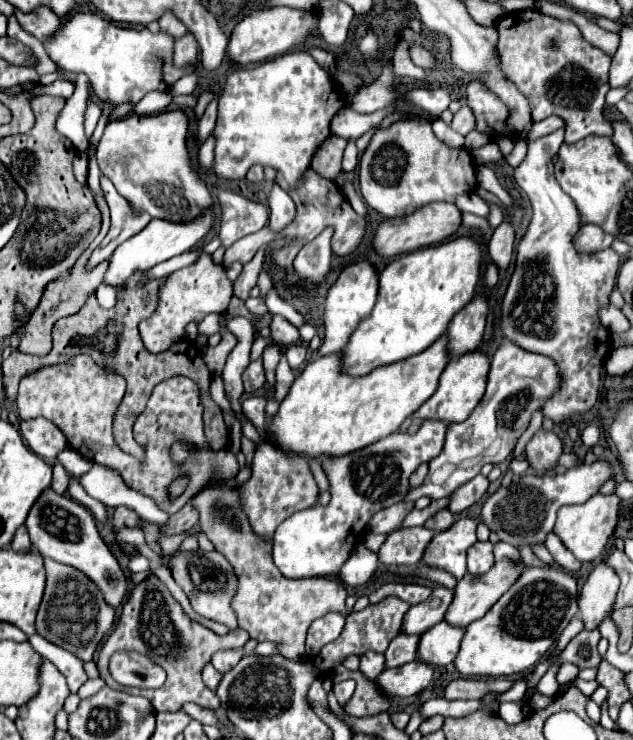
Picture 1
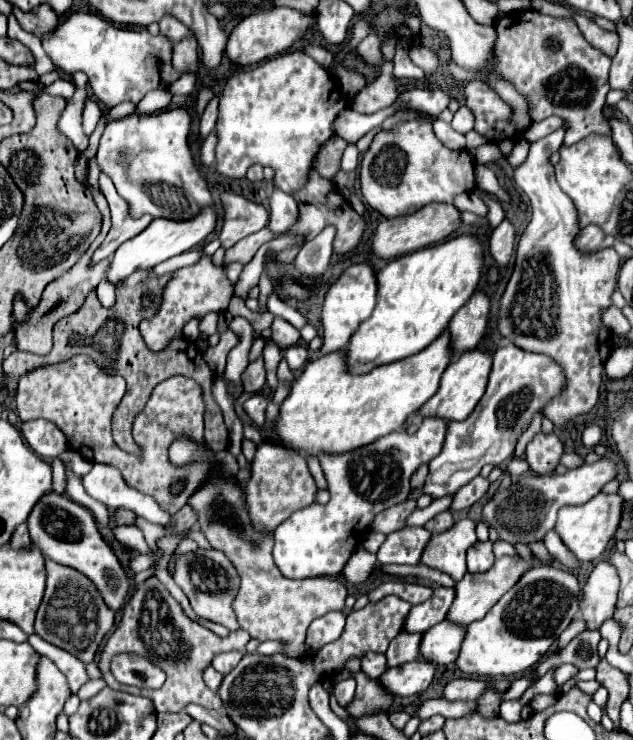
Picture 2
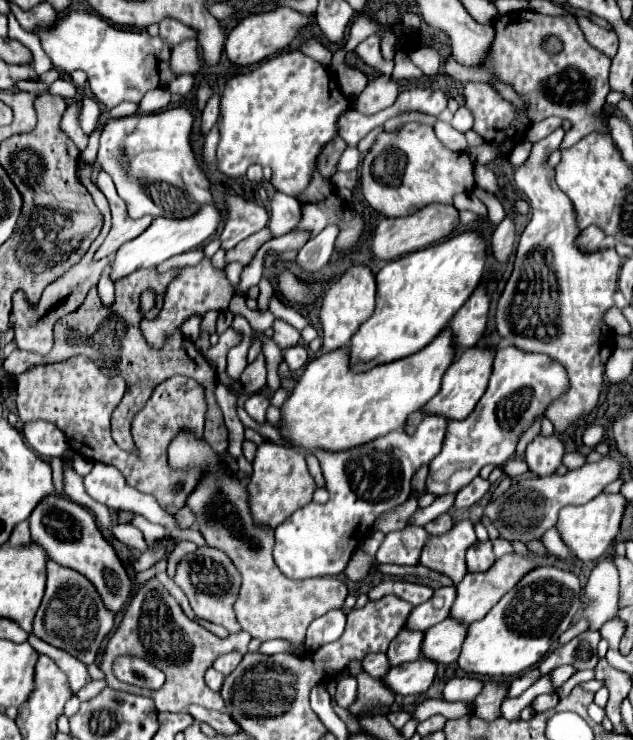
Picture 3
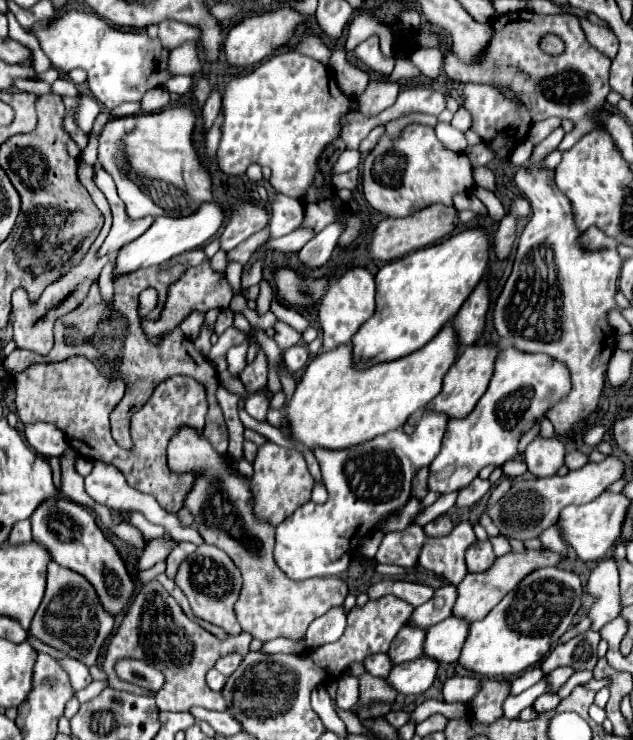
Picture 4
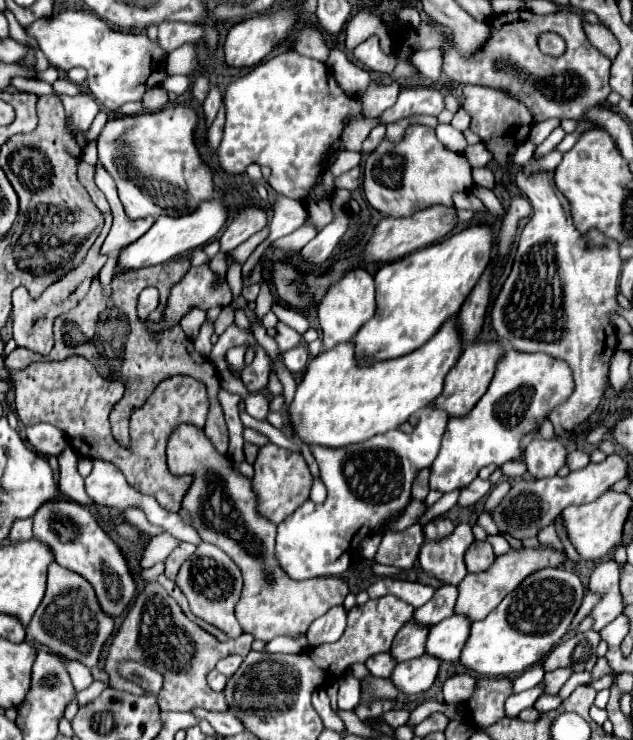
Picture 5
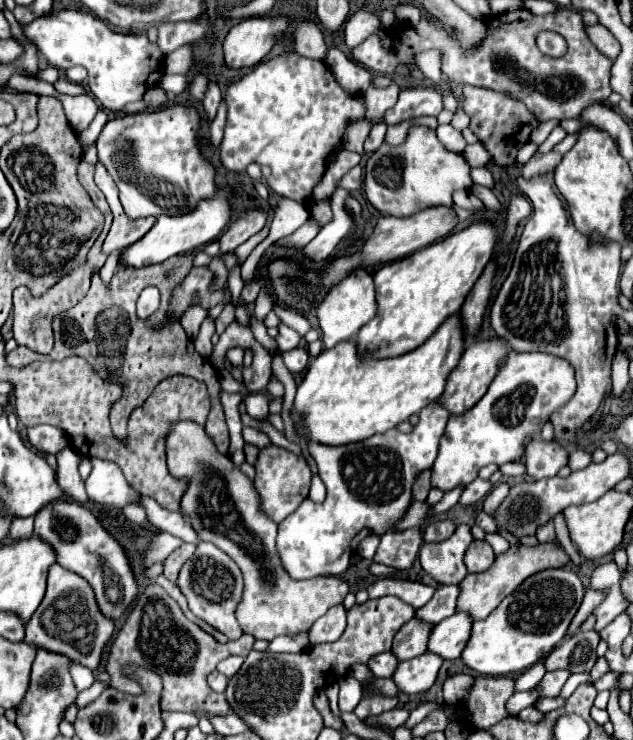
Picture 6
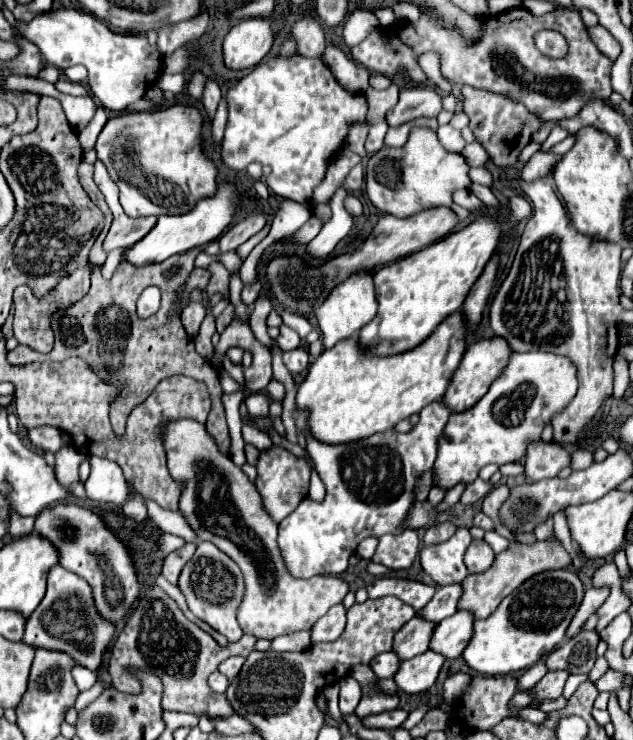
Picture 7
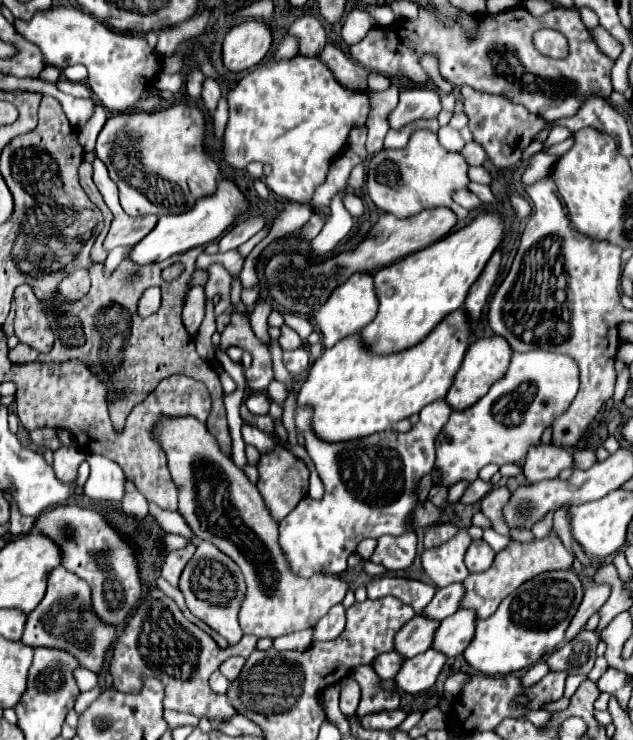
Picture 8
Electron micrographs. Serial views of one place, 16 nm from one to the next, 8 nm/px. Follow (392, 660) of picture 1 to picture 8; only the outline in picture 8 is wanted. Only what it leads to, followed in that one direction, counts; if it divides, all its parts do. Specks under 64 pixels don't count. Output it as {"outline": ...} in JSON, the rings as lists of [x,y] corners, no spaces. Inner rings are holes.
{"outline":[[[416,614],[396,634],[396,638],[394,638],[394,650],[404,660],[426,652],[430,648],[430,644],[432,644],[432,638],[434,638],[434,632],[436,632],[438,624],[440,622],[434,622],[434,620],[428,620],[426,616]]]}

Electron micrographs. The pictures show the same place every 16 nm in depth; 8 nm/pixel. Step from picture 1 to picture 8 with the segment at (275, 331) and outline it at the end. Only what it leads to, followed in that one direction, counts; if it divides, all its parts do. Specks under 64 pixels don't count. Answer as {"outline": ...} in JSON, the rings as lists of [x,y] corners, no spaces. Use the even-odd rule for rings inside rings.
{"outline":[[[282,326],[282,328],[280,328],[278,344],[280,344],[280,348],[282,348],[282,350],[296,350],[296,348],[300,348],[300,346],[302,346],[302,340],[300,340],[300,336],[298,336],[292,328]]]}

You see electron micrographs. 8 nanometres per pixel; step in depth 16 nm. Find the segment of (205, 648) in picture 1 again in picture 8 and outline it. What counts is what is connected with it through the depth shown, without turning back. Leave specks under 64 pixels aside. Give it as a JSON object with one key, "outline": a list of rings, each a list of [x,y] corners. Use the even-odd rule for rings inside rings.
{"outline":[[[150,588],[116,640],[108,670],[112,674],[114,688],[120,692],[136,694],[142,688],[142,676],[156,676],[162,678],[164,684],[164,708],[190,712],[198,718],[206,716],[210,720],[228,720],[236,710],[230,706],[226,696],[212,692],[208,678],[228,656],[238,654],[248,658],[256,648],[256,640],[256,636],[242,636],[238,644],[220,648],[212,636],[186,620],[172,598],[168,598],[160,588]]]}

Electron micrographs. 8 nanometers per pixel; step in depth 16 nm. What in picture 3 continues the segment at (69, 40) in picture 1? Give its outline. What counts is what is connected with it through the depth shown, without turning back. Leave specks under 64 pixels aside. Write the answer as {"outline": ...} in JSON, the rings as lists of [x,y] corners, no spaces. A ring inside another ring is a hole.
{"outline":[[[66,12],[58,16],[56,26],[40,34],[40,42],[56,70],[68,74],[84,70],[90,90],[108,110],[120,102],[140,102],[148,90],[166,88],[178,76],[170,68],[172,50],[160,36],[150,36],[146,30],[120,30],[94,12]]]}

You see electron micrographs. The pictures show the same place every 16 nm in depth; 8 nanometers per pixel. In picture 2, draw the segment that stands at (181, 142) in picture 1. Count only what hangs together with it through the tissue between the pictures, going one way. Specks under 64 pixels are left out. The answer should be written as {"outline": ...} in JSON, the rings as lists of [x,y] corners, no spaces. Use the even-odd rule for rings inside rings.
{"outline":[[[184,108],[150,116],[130,114],[106,124],[96,152],[96,162],[100,170],[114,182],[118,194],[130,204],[132,214],[188,220],[212,204],[206,180],[190,154],[188,132],[190,116]]]}

